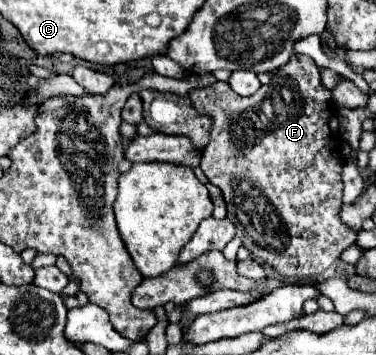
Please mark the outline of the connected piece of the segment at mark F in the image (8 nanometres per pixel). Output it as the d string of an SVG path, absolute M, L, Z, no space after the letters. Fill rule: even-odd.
M298 52L276 72L270 84L262 85L252 96L239 96L226 82L190 92L192 106L200 114L210 114L214 120L200 168L210 184L222 190L228 210L226 218L236 226L236 236L258 260L270 264L284 280L322 274L340 258L340 252L356 240L356 232L338 218L342 208L342 138L338 114L328 108L330 98L332 92L322 86L314 60Z

